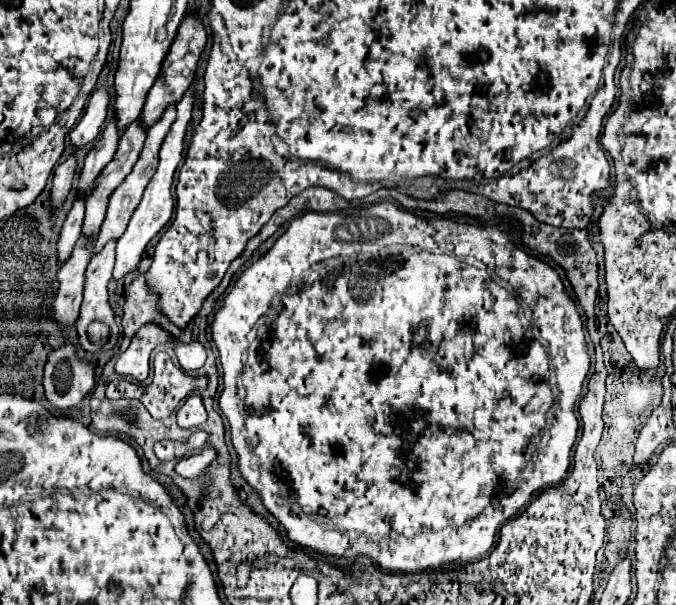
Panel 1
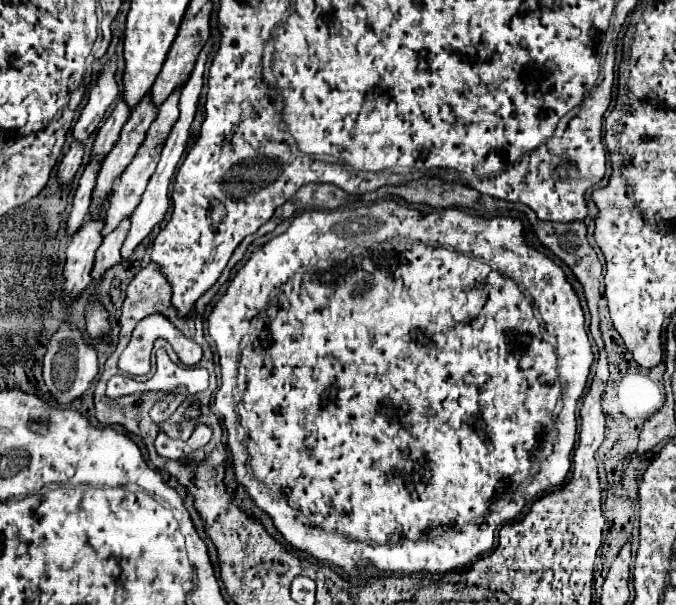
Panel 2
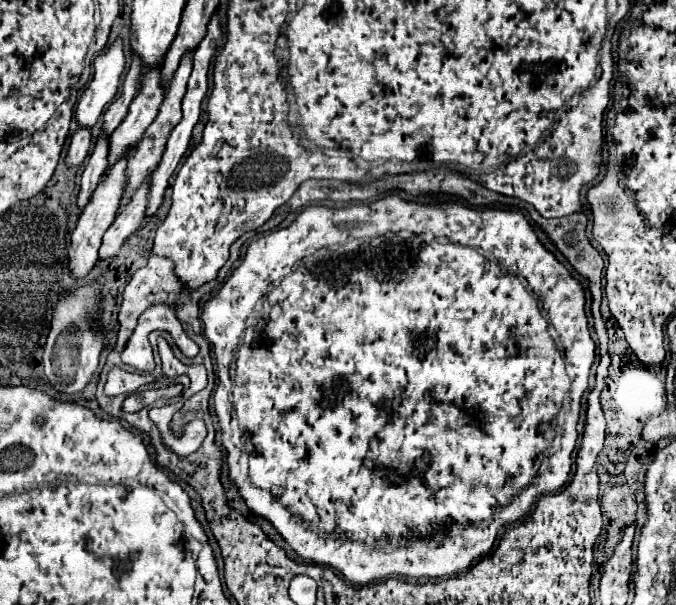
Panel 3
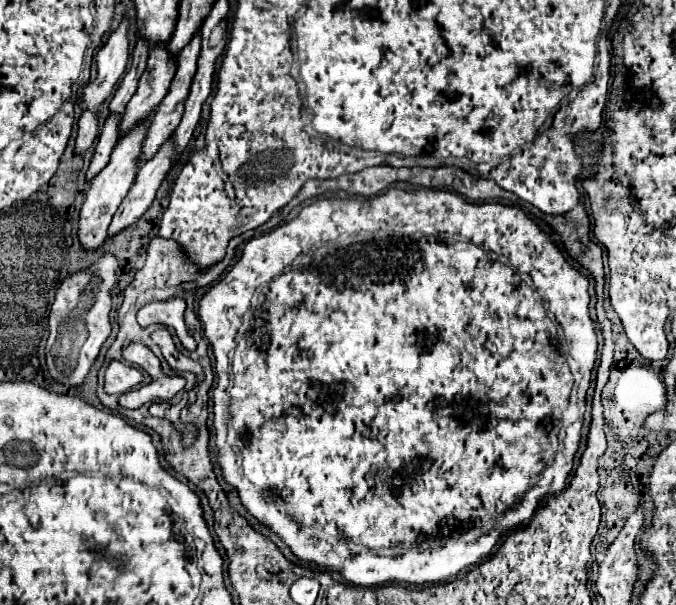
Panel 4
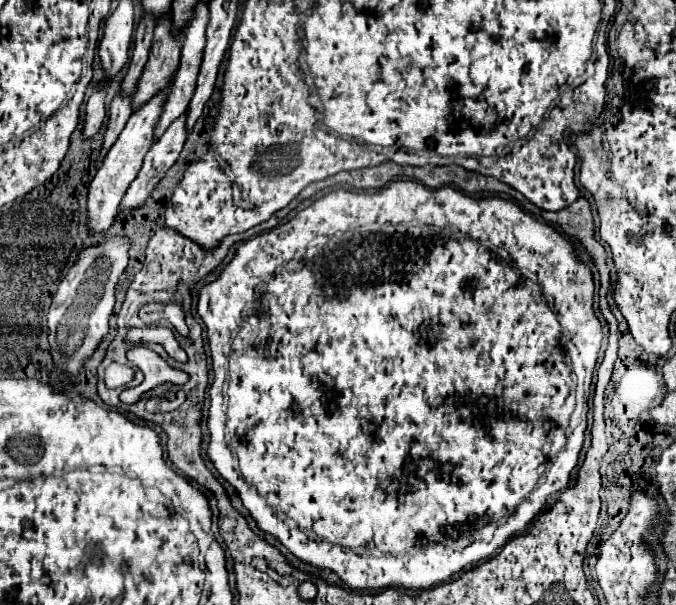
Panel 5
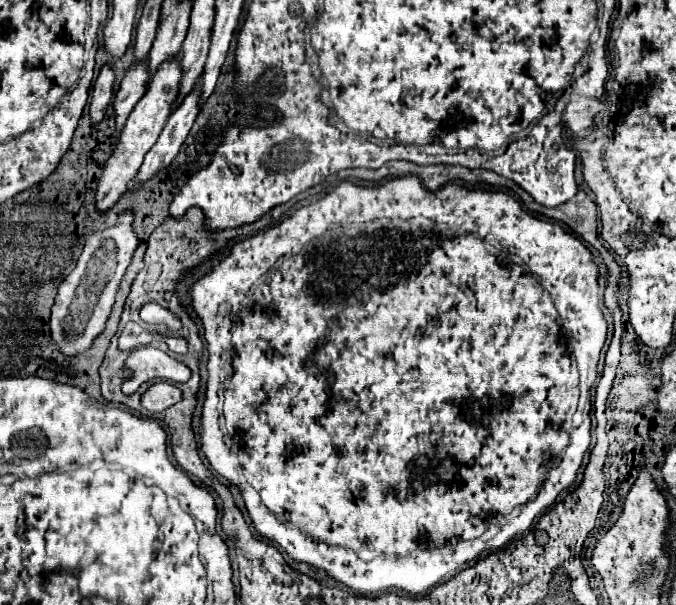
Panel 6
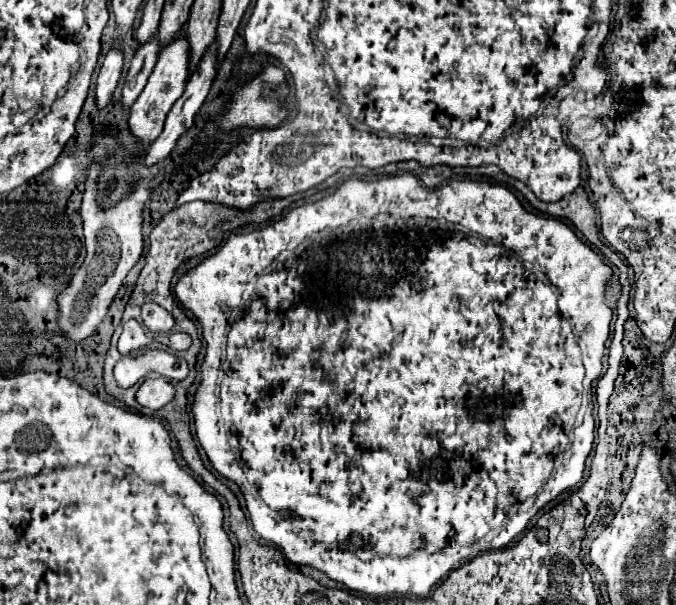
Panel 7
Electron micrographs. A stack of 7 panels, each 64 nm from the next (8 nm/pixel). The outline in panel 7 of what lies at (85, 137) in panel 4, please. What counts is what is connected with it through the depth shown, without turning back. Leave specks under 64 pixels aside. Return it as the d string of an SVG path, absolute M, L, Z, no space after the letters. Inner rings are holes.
M114 48L112 52L108 52L108 56L100 68L100 74L96 78L96 110L104 110L108 106L108 102L112 100L114 88L118 84L120 72L122 72L122 64L124 64L124 58L122 58L120 50Z

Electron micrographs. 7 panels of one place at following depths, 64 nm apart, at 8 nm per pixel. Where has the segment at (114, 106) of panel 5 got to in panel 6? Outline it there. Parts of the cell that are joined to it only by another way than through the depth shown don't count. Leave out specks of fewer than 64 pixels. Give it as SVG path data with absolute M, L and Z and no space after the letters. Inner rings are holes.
M148 62L132 66L128 70L128 74L124 76L120 90L116 92L114 98L114 114L116 114L116 132L120 132L126 124L126 118L130 116L132 108L136 106L136 102L144 96L144 84L148 78Z

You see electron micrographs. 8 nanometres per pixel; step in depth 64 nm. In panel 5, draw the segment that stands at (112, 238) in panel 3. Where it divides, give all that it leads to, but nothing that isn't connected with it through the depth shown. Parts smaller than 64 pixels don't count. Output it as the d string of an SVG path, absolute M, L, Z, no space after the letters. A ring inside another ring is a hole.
M186 114L180 120L172 122L168 132L164 132L164 136L148 150L142 170L138 172L136 180L130 184L118 210L140 208L148 200L152 190L158 186L158 182L164 178L168 168L178 160L184 140L188 136L188 132L184 128L184 120L186 120Z

